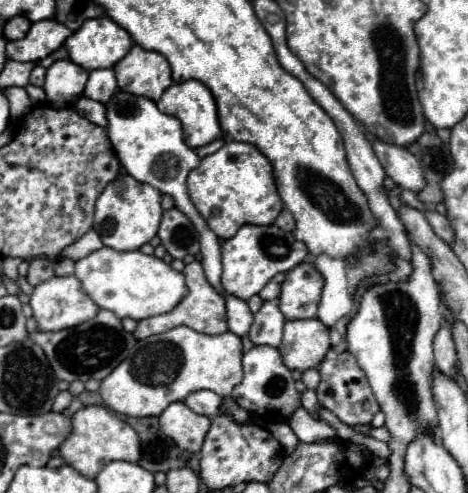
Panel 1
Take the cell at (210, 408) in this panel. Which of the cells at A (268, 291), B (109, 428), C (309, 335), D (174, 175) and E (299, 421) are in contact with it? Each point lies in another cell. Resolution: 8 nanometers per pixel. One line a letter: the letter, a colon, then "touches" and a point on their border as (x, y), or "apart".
A: apart
B: apart
C: apart
D: apart
E: apart

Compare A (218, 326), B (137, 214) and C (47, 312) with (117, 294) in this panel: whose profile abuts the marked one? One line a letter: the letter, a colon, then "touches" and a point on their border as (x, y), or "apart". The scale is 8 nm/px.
A: touches (176, 305)
B: touches (120, 250)
C: touches (85, 292)

